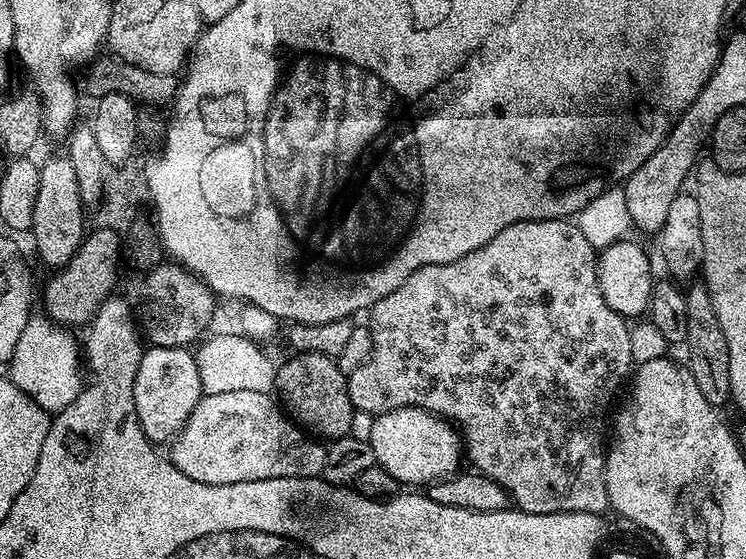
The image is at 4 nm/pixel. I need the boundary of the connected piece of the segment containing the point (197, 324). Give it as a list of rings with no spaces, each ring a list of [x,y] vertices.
[[[163,262],[147,273],[143,280],[144,297],[140,300],[140,308],[138,304],[138,324],[142,329],[143,339],[151,347],[183,348],[191,345],[191,340],[199,341],[209,331],[208,323],[216,312],[218,297],[184,265]]]

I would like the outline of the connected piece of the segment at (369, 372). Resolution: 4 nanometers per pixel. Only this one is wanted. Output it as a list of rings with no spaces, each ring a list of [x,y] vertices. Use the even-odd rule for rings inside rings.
[[[571,219],[563,220],[519,220],[510,226],[506,226],[506,230],[498,230],[498,234],[494,238],[490,238],[490,242],[486,242],[486,246],[478,246],[478,250],[470,250],[470,254],[466,254],[462,258],[458,258],[454,262],[446,262],[445,264],[431,264],[430,266],[422,266],[422,270],[414,270],[414,274],[410,274],[410,278],[406,278],[406,282],[402,282],[402,286],[398,286],[398,290],[386,294],[386,298],[382,298],[370,310],[372,322],[370,329],[373,340],[373,348],[370,350],[368,360],[365,361],[360,368],[348,374],[348,389],[350,390],[350,402],[353,409],[358,411],[368,411],[374,417],[381,416],[384,412],[390,410],[398,410],[399,408],[425,408],[428,412],[441,417],[453,425],[465,428],[462,432],[462,448],[466,453],[468,460],[475,471],[481,472],[486,478],[490,478],[494,482],[498,482],[498,486],[502,486],[502,490],[508,492],[508,499],[519,511],[529,512],[530,514],[566,514],[567,512],[585,512],[586,514],[594,514],[600,516],[609,511],[610,505],[608,495],[606,494],[606,478],[604,477],[604,457],[606,455],[606,432],[604,436],[604,427],[609,427],[610,412],[608,416],[608,407],[612,404],[612,399],[616,396],[616,391],[620,388],[620,383],[629,379],[630,373],[634,368],[634,359],[632,360],[632,332],[628,329],[629,321],[625,317],[620,316],[614,310],[610,310],[610,306],[606,302],[606,298],[602,298],[602,290],[598,286],[598,270],[596,269],[596,261],[598,259],[598,250],[594,246],[590,246],[590,242],[586,242],[586,237],[582,235],[582,230],[578,230],[578,226]]]

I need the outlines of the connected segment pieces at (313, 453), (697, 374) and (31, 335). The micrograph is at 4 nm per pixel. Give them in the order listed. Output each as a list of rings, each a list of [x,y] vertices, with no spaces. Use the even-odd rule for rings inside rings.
[[[233,390],[231,394],[201,395],[198,406],[186,418],[186,426],[170,441],[172,464],[186,478],[207,484],[233,484],[234,482],[262,482],[270,478],[291,476],[319,477],[324,470],[327,447],[297,426],[286,415],[283,407],[269,393],[258,390]]]
[[[702,282],[687,285],[686,298],[686,349],[688,360],[686,367],[694,374],[694,382],[698,382],[698,390],[702,390],[706,402],[717,409],[729,403],[730,390],[730,346],[726,346],[726,334],[722,334],[722,326],[718,326],[718,314],[714,314],[714,302],[710,302],[708,287]]]
[[[29,315],[24,322],[22,338],[14,346],[12,356],[6,361],[7,379],[25,392],[31,400],[38,402],[42,410],[55,414],[66,410],[74,398],[78,398],[82,381],[80,381],[80,364],[82,368],[82,348],[71,336],[67,327],[53,323],[47,315]]]

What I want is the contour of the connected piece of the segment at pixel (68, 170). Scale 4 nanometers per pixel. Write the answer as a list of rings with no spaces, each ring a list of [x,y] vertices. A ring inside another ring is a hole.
[[[67,154],[52,156],[41,163],[38,196],[34,203],[33,224],[30,236],[36,243],[36,252],[44,264],[49,264],[52,270],[61,269],[74,257],[86,235],[84,228],[84,211],[86,205],[79,198],[77,177],[74,166]]]

